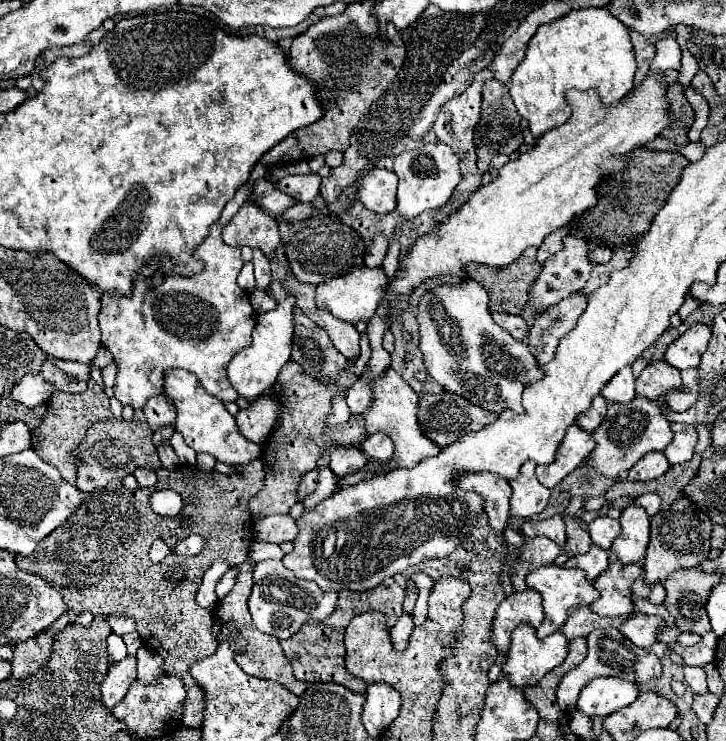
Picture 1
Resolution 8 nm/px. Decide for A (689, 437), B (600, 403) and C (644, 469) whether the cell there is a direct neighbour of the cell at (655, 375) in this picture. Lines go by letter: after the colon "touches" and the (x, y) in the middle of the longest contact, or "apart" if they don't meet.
A: apart
B: apart
C: apart

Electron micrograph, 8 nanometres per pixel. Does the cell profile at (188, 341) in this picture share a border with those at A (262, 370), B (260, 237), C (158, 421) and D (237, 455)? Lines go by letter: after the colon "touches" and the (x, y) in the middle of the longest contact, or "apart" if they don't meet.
A: touches (234, 355)
B: touches (227, 223)
C: touches (148, 399)
D: touches (196, 377)

